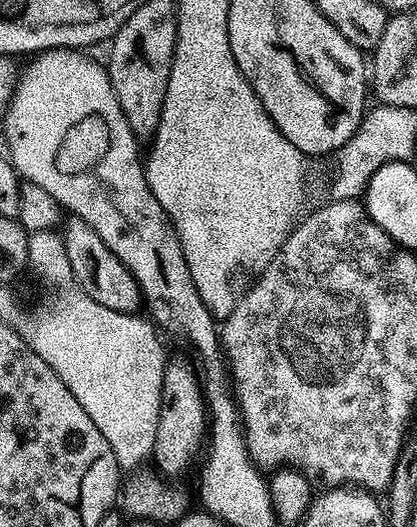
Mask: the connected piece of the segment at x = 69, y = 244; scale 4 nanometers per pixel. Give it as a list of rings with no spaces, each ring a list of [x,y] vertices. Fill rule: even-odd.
[[[71,215],[65,216],[62,221],[62,257],[68,263],[71,280],[80,284],[81,291],[88,296],[85,298],[91,304],[129,315],[141,308],[140,288],[134,275],[130,275],[118,255],[114,255],[114,251],[110,251],[110,247],[106,247],[106,243],[98,239],[94,227]]]

